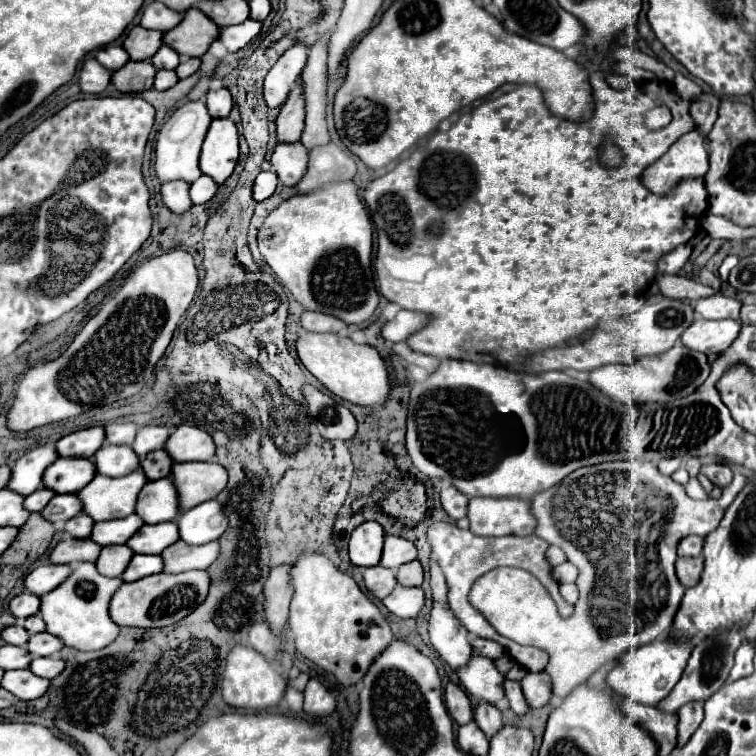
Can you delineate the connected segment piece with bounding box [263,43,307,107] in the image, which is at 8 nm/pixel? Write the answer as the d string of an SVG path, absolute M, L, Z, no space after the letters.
M295 43L289 47L265 77L265 101L269 107L281 107L291 91L293 81L301 75L307 63L307 45Z

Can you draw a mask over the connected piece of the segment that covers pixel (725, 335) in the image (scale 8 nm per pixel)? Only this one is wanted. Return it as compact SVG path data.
M697 319L681 335L681 343L695 351L721 353L739 337L739 331L741 331L741 325L739 321L733 321L733 319L721 319L721 321Z

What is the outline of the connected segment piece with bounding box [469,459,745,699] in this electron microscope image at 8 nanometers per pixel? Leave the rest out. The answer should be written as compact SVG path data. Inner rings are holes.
M623 459L581 467L531 501L531 513L537 519L535 535L549 545L561 547L567 559L579 567L579 601L575 603L573 615L563 619L557 607L551 607L551 597L541 593L541 585L531 585L527 577L509 577L509 567L499 567L479 577L469 593L469 601L503 637L549 653L547 675L551 677L553 697L565 699L575 685L587 681L609 659L623 655L627 649L651 643L657 637L661 639L671 631L673 615L685 593L675 577L677 543L687 535L705 537L717 529L725 509L743 485L745 475L735 475L719 499L709 497L705 501L695 501L685 493L681 483L661 475L651 461Z

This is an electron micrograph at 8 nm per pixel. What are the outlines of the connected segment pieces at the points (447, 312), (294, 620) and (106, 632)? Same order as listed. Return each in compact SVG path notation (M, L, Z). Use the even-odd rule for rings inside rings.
M595 71L595 73L591 73L595 111L593 111L593 117L589 121L583 121L583 123L575 123L575 121L567 121L567 119L551 115L551 111L543 103L543 95L541 95L541 91L537 87L527 85L527 83L523 83L521 87L518 86L520 85L517 85L517 83L505 83L505 85L497 87L493 93L489 93L483 99L477 99L477 101L473 101L469 105L464 103L464 112L469 113L463 113L459 117L459 121L451 125L449 131L437 131L427 141L425 147L417 147L393 171L389 171L383 177L371 181L367 185L367 189L363 191L363 199L365 199L365 203L367 203L369 211L371 211L373 223L377 227L377 237L379 237L377 239L379 241L379 251L377 251L377 259L375 259L379 293L387 301L397 303L403 309L413 309L413 311L423 311L423 313L433 315L431 325L425 327L421 333L417 333L417 335L423 335L423 337L407 339L407 343L409 343L409 347L413 351L427 353L427 355L437 355L441 359L449 357L449 359L461 359L461 361L495 363L495 365L505 367L505 365L517 363L519 359L523 359L523 355L555 347L555 345L565 343L571 337L575 337L575 335L584 333L587 330L602 328L607 318L605 315L614 315L613 318L617 319L623 316L629 317L629 315L639 311L645 304L645 290L649 285L649 281L655 277L655 265L657 265L659 257L665 255L667 251L675 249L677 245L687 243L697 233L697 229L685 229L685 225L691 225L691 223L699 227L697 215L691 215L691 221L685 219L685 217L687 217L687 207L691 207L691 209L705 209L707 207L707 191L705 191L703 177L681 183L673 191L673 197L653 197L653 193L647 191L641 185L641 179L639 179L641 171L647 165L655 163L661 155L667 153L671 143L675 143L683 133L693 129L693 121L689 119L689 103L677 95L677 91L675 91L675 87L671 83L659 83L659 81L649 81L649 83L641 83L641 85L631 83L625 91L617 91L617 89L609 87L607 73ZM659 105L667 105L671 109L673 121L667 127L663 127L663 129L651 131L643 123L643 113L653 109L653 107L659 107ZM607 137L611 137L611 141L615 141L619 147L623 147L623 151L627 155L625 169L607 169L607 167L599 165L597 147ZM433 223L441 225L439 233L429 233L429 227Z
M303 553L297 563L291 565L291 581L295 587L291 601L289 627L295 637L297 651L321 667L325 673L331 673L339 685L355 685L359 683L373 661L395 641L395 633L391 631L387 619L381 615L377 605L359 589L353 577L339 571L327 557L317 553Z
M73 563L73 575L65 585L41 597L39 615L47 623L47 631L61 637L67 647L77 651L97 651L111 645L119 635L119 625L109 617L109 601L119 589L121 579L101 577L95 563Z

